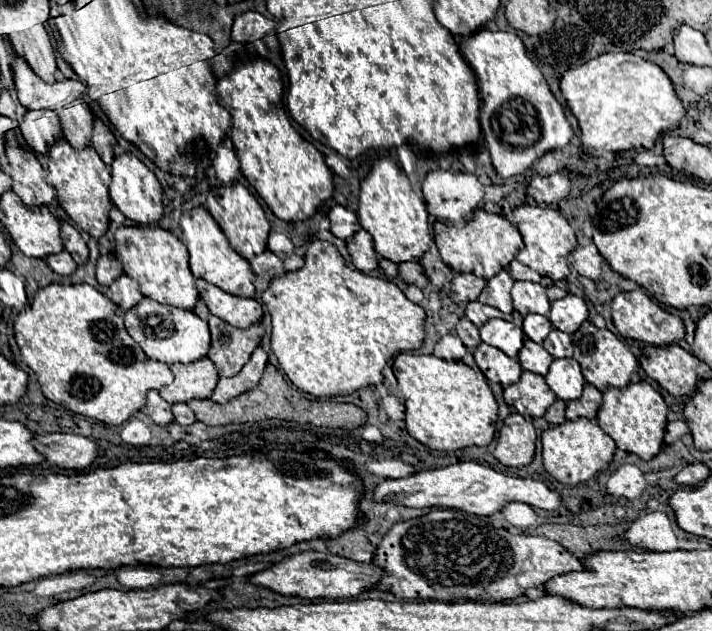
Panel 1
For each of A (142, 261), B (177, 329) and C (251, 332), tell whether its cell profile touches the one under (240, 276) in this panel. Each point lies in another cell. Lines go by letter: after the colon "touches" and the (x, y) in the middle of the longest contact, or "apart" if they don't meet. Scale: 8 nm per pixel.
A: touches (188, 255)
B: apart
C: apart

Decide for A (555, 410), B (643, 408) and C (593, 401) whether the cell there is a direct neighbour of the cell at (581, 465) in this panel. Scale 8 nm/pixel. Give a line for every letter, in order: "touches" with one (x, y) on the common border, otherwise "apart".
A: touches (557, 424)
B: touches (607, 434)
C: touches (581, 417)

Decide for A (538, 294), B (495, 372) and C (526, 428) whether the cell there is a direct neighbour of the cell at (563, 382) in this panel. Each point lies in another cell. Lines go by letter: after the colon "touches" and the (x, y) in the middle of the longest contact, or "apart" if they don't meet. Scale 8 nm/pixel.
A: apart
B: apart
C: apart

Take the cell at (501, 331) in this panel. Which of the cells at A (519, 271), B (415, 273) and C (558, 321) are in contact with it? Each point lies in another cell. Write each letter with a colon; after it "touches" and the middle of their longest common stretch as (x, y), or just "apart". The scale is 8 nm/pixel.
A: apart
B: apart
C: apart

